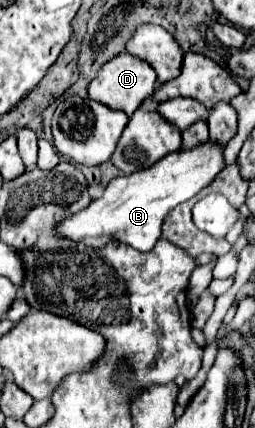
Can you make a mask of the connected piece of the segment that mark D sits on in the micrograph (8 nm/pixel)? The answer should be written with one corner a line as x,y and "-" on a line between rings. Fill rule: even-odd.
125,51
123,55
117,55
115,59
111,59
109,63
105,63
101,67
99,75
89,83
89,97
111,109
119,109
131,117
135,113
135,109
139,109
139,105
155,93
155,89
157,89
155,71
151,71
151,67
147,67
147,63
143,63
141,59
135,59
133,55
129,55

